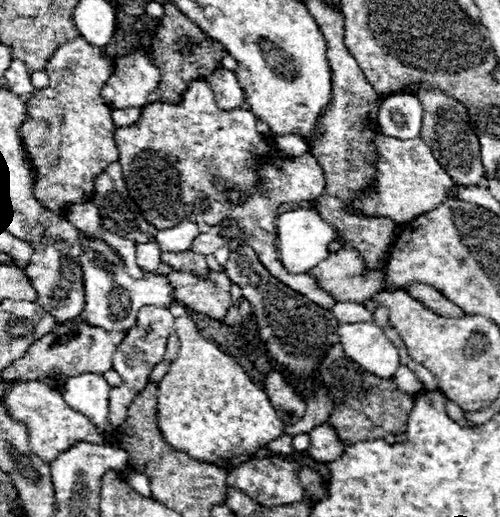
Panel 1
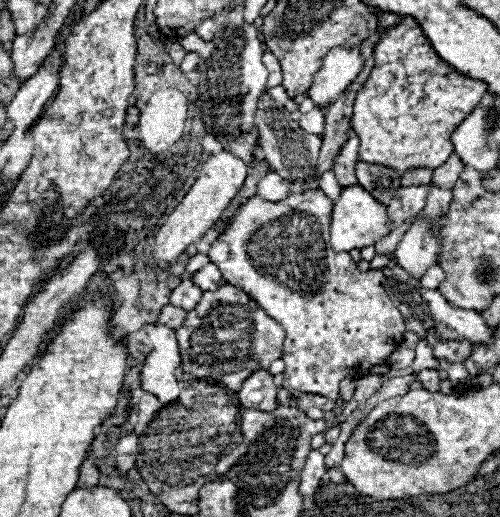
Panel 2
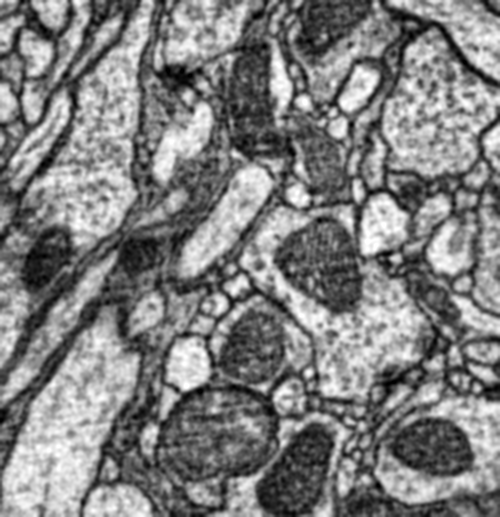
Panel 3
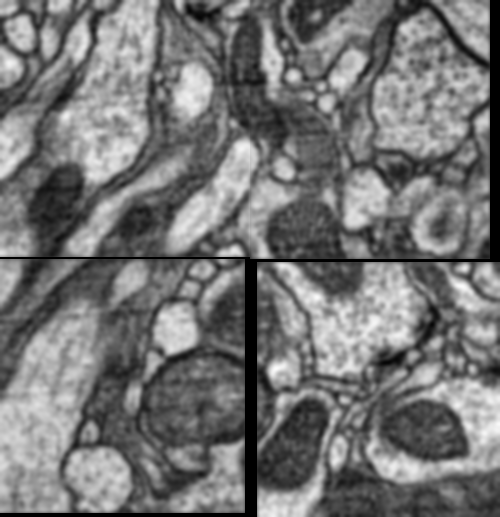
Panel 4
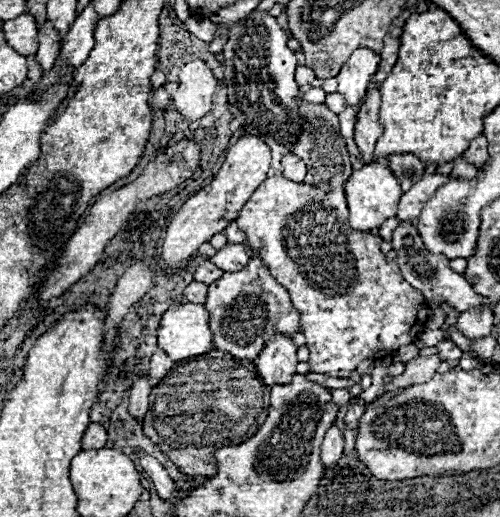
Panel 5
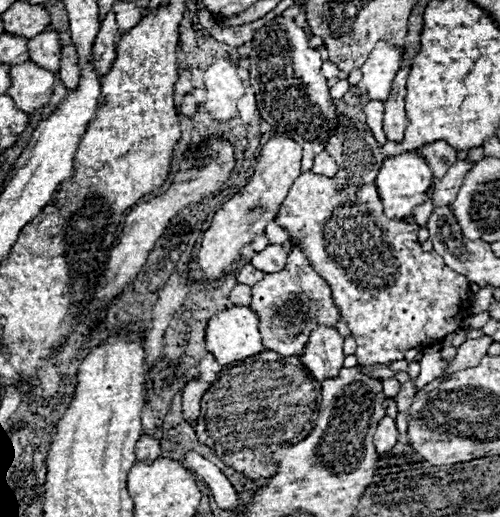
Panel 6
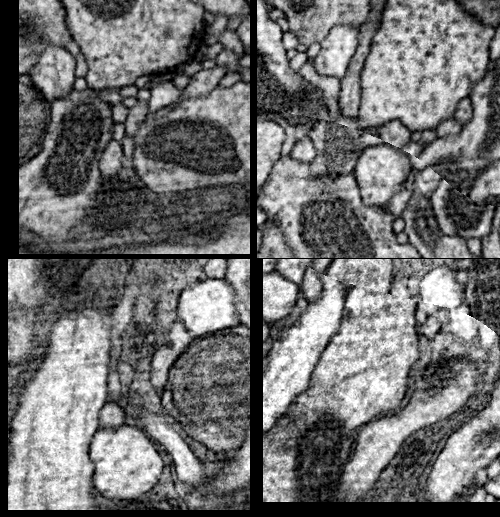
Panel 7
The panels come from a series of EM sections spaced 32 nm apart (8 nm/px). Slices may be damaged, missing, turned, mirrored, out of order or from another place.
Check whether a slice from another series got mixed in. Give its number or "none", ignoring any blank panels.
1

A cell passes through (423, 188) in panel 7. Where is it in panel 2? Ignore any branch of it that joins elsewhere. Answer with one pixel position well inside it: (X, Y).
(410, 202)

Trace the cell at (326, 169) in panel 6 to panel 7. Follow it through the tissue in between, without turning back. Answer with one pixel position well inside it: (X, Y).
(303, 151)

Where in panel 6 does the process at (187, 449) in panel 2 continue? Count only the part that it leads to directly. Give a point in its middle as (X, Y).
(265, 404)

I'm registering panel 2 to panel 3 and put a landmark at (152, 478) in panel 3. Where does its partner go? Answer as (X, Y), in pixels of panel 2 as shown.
(130, 484)

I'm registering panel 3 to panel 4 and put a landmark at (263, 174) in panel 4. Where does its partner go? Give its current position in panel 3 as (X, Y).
(276, 201)

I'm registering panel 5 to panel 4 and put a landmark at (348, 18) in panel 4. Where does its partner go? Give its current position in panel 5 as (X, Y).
(358, 18)

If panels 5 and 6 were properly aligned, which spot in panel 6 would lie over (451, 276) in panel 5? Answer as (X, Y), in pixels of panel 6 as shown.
(491, 259)

